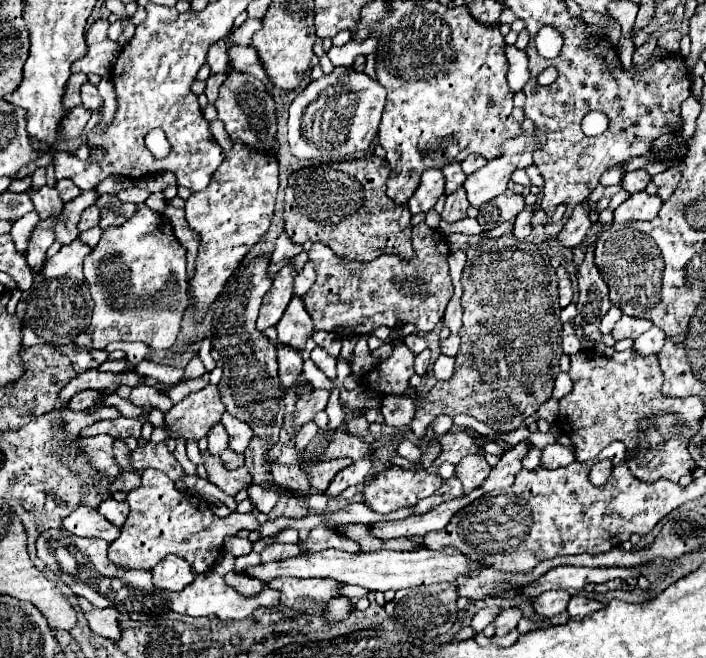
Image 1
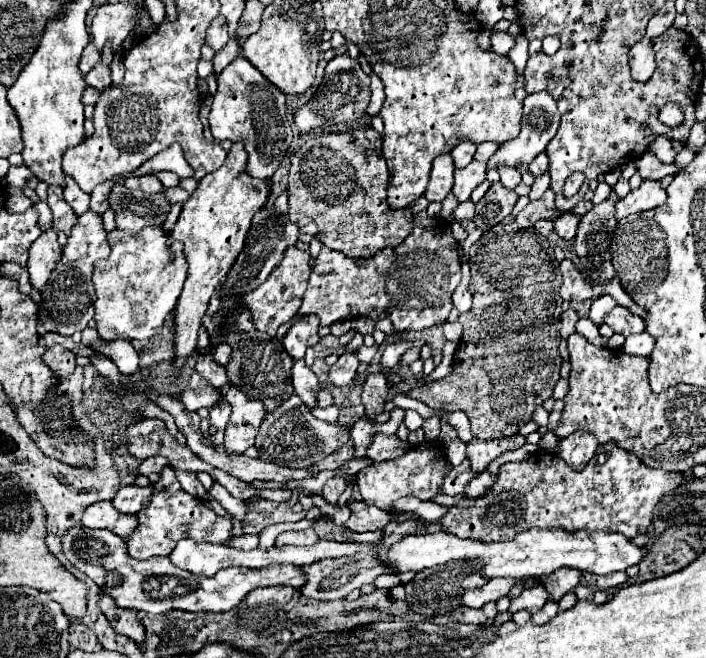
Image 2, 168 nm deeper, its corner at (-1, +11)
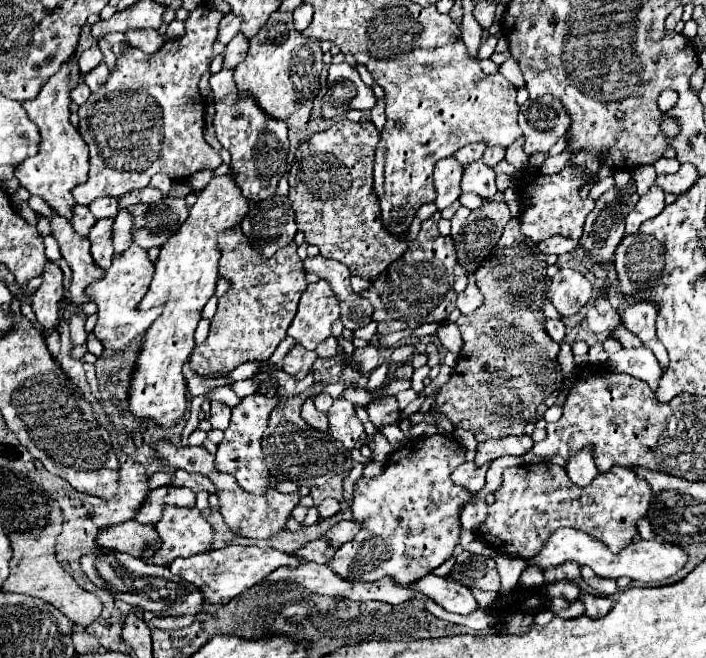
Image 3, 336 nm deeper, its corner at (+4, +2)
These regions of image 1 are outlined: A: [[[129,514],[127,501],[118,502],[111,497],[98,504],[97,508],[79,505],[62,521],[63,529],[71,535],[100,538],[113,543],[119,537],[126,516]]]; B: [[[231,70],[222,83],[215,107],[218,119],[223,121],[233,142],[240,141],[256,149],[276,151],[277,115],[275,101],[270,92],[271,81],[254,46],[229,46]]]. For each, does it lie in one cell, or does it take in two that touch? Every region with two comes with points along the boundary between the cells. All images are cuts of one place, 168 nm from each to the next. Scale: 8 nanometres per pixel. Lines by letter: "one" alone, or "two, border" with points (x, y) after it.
A: two, border (97, 508), (102, 515), (119, 528)
B: two, border (231, 68), (234, 67), (237, 70), (249, 72), (269, 91)

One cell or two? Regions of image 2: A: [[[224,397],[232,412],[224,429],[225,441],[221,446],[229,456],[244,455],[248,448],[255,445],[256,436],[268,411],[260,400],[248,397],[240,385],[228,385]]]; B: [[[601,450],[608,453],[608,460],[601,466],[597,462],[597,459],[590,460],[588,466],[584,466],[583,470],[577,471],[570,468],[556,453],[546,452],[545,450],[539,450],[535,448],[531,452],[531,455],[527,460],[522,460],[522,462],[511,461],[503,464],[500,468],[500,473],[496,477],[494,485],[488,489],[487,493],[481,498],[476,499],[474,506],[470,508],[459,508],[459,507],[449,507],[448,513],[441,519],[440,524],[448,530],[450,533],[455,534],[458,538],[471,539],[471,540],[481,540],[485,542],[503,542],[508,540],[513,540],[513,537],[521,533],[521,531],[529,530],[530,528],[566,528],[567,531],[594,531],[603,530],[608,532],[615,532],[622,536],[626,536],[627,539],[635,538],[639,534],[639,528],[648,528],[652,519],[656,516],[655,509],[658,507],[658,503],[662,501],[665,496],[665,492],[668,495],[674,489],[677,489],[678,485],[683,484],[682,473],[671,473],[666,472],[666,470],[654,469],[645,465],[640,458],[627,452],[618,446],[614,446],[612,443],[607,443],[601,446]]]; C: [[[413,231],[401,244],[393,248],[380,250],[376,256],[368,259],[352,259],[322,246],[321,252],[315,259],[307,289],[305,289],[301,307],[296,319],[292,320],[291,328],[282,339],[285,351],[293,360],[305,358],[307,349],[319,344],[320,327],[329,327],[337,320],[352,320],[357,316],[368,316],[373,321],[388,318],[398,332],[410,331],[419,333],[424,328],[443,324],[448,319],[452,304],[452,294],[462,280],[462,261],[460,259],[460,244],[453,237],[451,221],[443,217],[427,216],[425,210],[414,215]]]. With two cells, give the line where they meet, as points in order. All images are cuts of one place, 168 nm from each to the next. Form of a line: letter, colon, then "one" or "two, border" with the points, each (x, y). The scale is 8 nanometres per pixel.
A: one
B: one
C: two, border (296, 319), (314, 314), (319, 320), (320, 326)

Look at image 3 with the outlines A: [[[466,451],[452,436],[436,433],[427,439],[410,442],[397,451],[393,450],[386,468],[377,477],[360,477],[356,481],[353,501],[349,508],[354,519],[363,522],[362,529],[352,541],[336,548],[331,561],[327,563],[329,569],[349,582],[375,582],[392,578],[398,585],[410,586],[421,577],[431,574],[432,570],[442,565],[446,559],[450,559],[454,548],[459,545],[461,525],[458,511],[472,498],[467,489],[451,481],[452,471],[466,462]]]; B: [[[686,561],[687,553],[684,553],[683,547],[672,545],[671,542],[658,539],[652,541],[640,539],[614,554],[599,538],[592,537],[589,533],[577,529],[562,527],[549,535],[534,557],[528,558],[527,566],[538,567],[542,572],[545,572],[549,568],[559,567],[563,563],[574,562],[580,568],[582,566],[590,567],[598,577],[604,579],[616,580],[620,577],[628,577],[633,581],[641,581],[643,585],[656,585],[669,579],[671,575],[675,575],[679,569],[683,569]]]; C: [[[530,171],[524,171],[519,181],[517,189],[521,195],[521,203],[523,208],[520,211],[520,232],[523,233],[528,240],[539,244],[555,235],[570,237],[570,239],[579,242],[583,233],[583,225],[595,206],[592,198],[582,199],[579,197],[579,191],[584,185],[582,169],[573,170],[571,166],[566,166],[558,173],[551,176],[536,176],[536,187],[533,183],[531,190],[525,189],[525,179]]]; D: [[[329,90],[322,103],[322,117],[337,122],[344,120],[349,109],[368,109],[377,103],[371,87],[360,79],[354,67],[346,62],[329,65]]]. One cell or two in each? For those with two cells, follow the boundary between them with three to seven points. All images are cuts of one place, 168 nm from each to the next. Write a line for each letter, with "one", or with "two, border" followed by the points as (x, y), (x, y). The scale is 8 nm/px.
A: one
B: one
C: one
D: one

